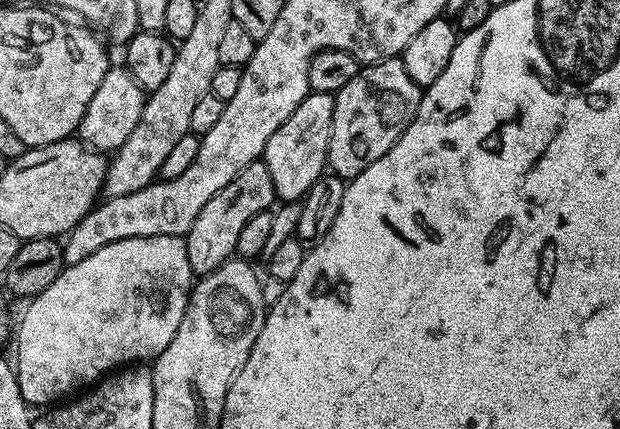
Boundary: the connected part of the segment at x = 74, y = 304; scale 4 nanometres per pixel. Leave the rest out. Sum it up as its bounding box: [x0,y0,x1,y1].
[16,235,196,408]

